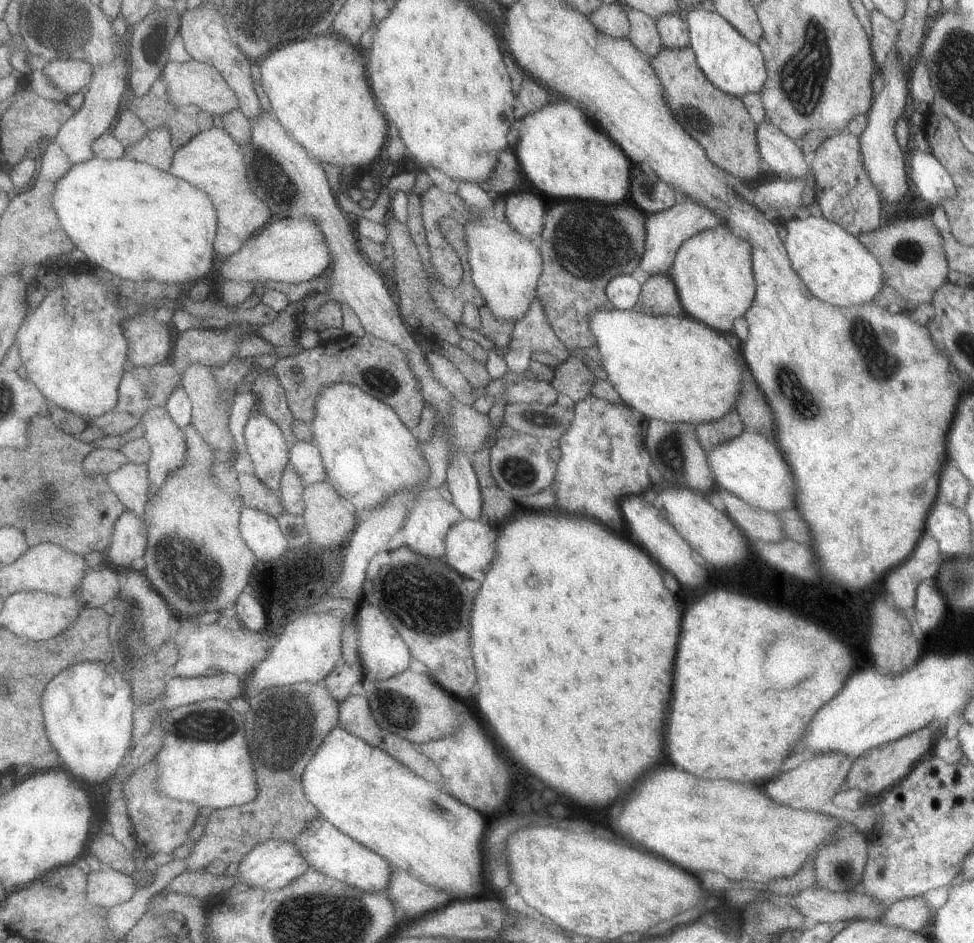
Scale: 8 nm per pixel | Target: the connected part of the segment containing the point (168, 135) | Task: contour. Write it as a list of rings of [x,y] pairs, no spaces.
[[[155,128],[141,142],[127,150],[127,156],[137,162],[153,164],[163,172],[171,172],[177,148],[173,146],[173,132],[169,128]]]

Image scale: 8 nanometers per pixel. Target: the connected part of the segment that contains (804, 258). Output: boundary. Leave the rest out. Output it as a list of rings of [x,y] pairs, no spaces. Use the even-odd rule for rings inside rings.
[[[809,216],[805,220],[791,218],[789,222],[783,222],[783,228],[787,230],[783,244],[789,262],[815,298],[835,308],[861,306],[879,300],[881,290],[885,286],[881,264],[857,240],[857,236],[845,232],[839,224],[833,224],[823,216],[821,218]]]

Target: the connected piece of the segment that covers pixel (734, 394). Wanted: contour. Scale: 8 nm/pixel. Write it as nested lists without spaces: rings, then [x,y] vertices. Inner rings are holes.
[[[603,310],[591,316],[593,334],[599,340],[601,364],[607,370],[607,380],[615,384],[627,406],[637,408],[649,420],[661,420],[667,424],[709,424],[721,420],[725,414],[737,408],[737,400],[743,394],[743,368],[741,354],[733,350],[725,336],[707,324],[689,316],[649,316],[643,312]]]

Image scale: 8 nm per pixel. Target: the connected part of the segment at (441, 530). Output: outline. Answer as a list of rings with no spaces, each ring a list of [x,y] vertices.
[[[431,492],[431,494],[421,494],[421,502],[415,504],[413,512],[409,514],[409,518],[405,520],[405,528],[403,528],[403,546],[409,546],[413,552],[429,558],[429,560],[439,560],[439,562],[447,562],[447,540],[449,540],[449,530],[453,526],[457,526],[459,522],[463,522],[465,516],[461,514],[461,510],[453,504],[447,502],[443,496]]]

